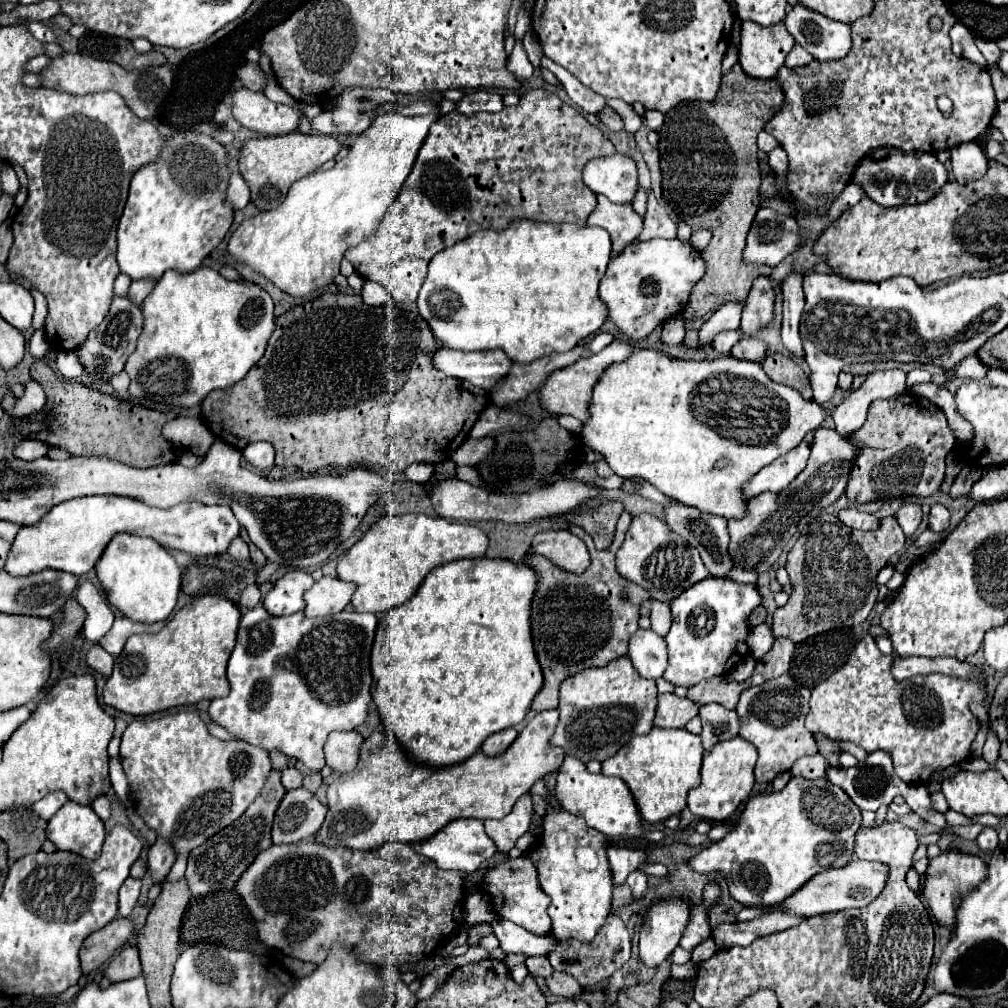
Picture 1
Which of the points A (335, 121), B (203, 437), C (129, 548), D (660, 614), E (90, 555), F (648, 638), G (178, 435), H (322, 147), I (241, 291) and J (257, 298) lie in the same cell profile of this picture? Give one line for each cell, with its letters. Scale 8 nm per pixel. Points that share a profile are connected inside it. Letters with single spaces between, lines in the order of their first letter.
A
B G
C
D
E
F
H
I J

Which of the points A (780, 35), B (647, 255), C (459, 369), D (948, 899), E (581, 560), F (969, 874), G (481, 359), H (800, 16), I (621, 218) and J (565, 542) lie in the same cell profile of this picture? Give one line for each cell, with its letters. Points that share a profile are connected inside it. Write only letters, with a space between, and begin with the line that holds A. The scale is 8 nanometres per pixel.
A
B
C G
D F
E J
H
I

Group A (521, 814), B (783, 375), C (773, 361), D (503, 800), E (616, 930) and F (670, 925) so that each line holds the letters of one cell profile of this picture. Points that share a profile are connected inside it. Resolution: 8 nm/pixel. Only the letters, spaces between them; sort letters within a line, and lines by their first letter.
A
B C
D
E
F

